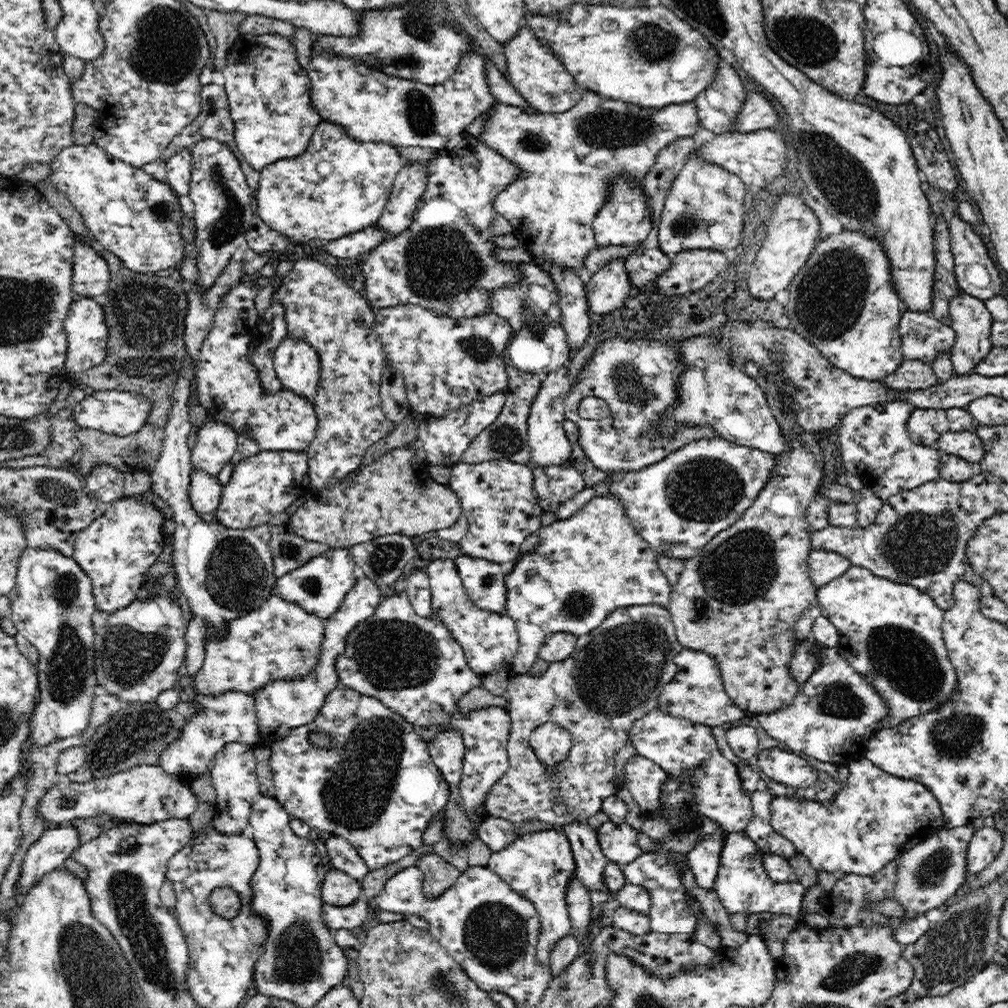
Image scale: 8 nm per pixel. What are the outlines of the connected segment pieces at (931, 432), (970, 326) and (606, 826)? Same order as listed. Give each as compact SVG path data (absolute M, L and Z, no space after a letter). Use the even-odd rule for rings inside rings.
M915 408L908 418L907 432L915 443L926 448L941 435L943 423L939 409Z
M958 292L956 298L950 300L948 304L949 314L952 320L951 328L956 331L955 344L950 350L950 358L952 366L957 375L968 375L972 373L979 362L988 356L990 349L993 347L991 343L992 316L984 300L978 297L972 298L972 294Z
M605 822L597 830L599 846L608 861L625 865L635 861L643 852L638 847L637 830L626 822Z

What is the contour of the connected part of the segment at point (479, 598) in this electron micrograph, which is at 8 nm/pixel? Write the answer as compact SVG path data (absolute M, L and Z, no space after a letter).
M461 553L453 561L474 605L490 613L505 614L507 585L500 565Z

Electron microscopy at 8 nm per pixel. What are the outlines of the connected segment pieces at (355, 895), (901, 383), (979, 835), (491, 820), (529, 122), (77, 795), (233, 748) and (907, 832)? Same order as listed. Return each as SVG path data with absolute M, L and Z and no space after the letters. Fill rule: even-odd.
M330 869L325 874L324 884L321 885L321 897L326 904L332 906L350 906L360 900L361 883L342 870Z
M904 360L890 377L880 382L894 390L924 389L939 384L931 365L920 360Z
M977 826L967 850L967 869L970 874L984 870L1003 845L1003 832L992 827Z
M488 816L476 827L476 834L489 850L495 853L504 850L504 846L510 846L519 837L514 831L516 828L517 825L513 822Z
M583 92L576 106L558 114L528 112L518 106L496 102L486 113L488 120L483 126L480 141L500 153L521 170L521 178L509 184L494 201L496 213L503 216L513 229L513 236L520 241L533 258L553 264L556 268L573 268L580 277L587 278L584 258L596 248L593 220L605 206L606 199L617 175L631 175L643 182L656 164L656 156L678 138L691 138L700 130L700 121L694 101L663 106L662 109L645 109L638 105Z
M142 764L86 783L64 780L40 798L36 816L51 823L66 823L75 818L88 819L108 814L126 822L151 825L171 818L187 819L197 804L190 785L176 781L160 765Z
M226 743L214 756L209 774L211 785L216 792L216 802L211 826L223 834L242 834L249 824L252 804L260 795L258 778L256 777L256 758L252 753L253 746L248 743Z
M866 757L854 760L854 762L847 767L849 768L849 774L845 786L836 797L828 802L816 802L815 800L806 798L788 798L787 796L775 797L771 802L770 822L772 828L775 830L776 834L780 836L780 840L790 841L796 847L797 852L802 853L816 870L841 875L855 874L872 876L875 872L882 870L884 866L887 865L887 862L897 859L900 854L904 854L904 852L910 850L912 846L916 846L916 843L924 842L924 839L938 834L938 832L942 830L944 819L940 803L936 800L936 796L932 795L932 792L927 787L924 787L924 784L916 782L914 779L900 778L898 775L888 774L873 762L870 762Z

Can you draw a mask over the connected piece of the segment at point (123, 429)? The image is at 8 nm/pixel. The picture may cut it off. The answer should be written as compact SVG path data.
M119 390L87 391L85 397L76 406L72 406L72 418L79 428L126 437L129 434L138 433L147 424L151 408L150 399L143 394Z

